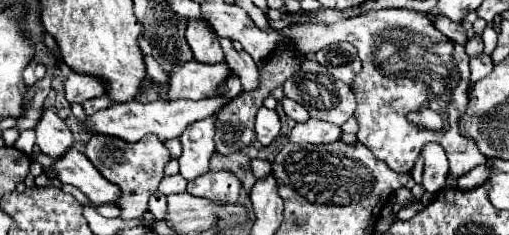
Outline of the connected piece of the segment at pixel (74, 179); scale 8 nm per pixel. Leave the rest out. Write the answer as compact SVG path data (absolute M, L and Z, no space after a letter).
M76 147L68 149L60 161L52 161L52 157L44 157L44 153L34 153L32 161L40 163L44 171L54 171L62 183L78 187L94 203L114 203L120 193L114 183L96 173L96 167Z

